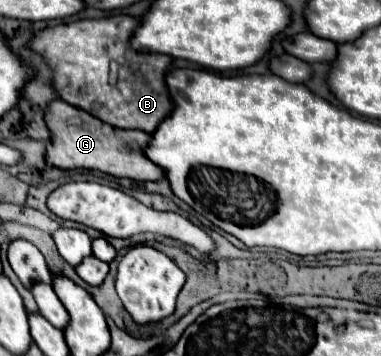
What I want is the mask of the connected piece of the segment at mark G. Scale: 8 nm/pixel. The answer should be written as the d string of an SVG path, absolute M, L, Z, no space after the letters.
M51 101L45 111L45 121L53 135L53 143L47 151L47 161L59 169L95 169L113 177L127 177L133 181L165 179L165 171L145 157L145 149L151 143L151 133L111 127L99 121L95 115L65 101Z

